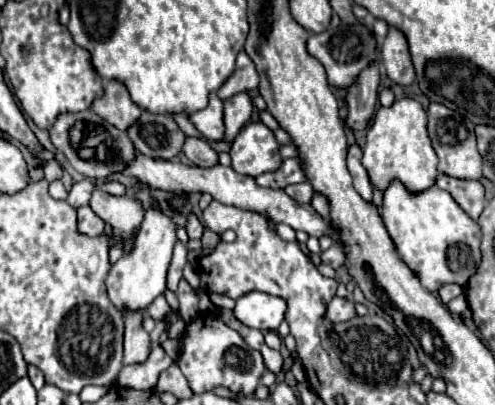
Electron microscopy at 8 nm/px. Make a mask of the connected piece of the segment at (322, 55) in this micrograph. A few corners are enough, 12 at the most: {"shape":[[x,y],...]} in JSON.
{"shape":[[365,22],[311,34],[307,50],[345,90],[379,58]]}

